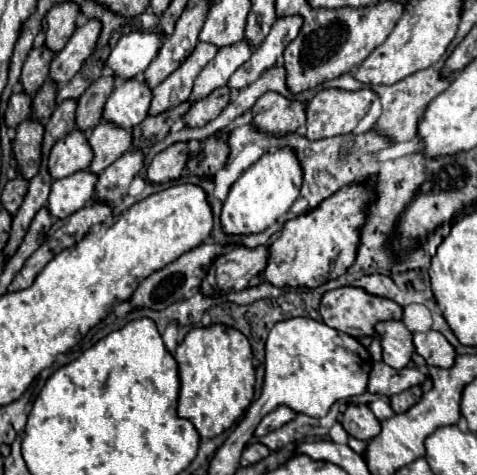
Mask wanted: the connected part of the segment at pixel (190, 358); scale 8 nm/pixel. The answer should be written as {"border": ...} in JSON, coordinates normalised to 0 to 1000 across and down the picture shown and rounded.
{"border":[[[470,684],[407,688],[373,726],[365,756],[377,785],[373,878],[394,882],[419,920],[449,924],[478,907],[532,836],[532,764],[520,714]]]}

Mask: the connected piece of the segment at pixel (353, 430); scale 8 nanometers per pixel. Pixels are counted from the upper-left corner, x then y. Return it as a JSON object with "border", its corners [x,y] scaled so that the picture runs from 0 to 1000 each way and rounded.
{"border":[[[738,853],[717,874],[717,899],[734,920],[776,928],[797,912],[797,886],[771,861],[771,853]]]}

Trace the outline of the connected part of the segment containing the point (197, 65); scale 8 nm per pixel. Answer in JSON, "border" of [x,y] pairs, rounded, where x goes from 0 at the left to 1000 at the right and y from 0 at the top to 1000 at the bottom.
{"border":[[[415,91],[411,103],[403,107],[403,116],[382,128],[377,145],[369,145],[356,162],[348,162],[323,192],[319,192],[319,213],[314,213],[314,229],[310,242],[335,242],[348,238],[365,225],[373,225],[377,217],[394,213],[394,200],[403,192],[407,166],[411,158],[423,149],[423,141],[449,124],[453,116],[453,99],[436,95],[436,91]]]}

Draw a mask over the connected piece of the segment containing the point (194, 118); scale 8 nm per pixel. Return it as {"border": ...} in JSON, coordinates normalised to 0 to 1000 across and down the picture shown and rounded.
{"border":[[[461,183],[461,187],[444,192],[436,204],[403,217],[398,229],[382,246],[390,267],[428,267],[436,255],[444,255],[461,242],[461,234],[478,221],[478,208],[482,208],[482,187]]]}

